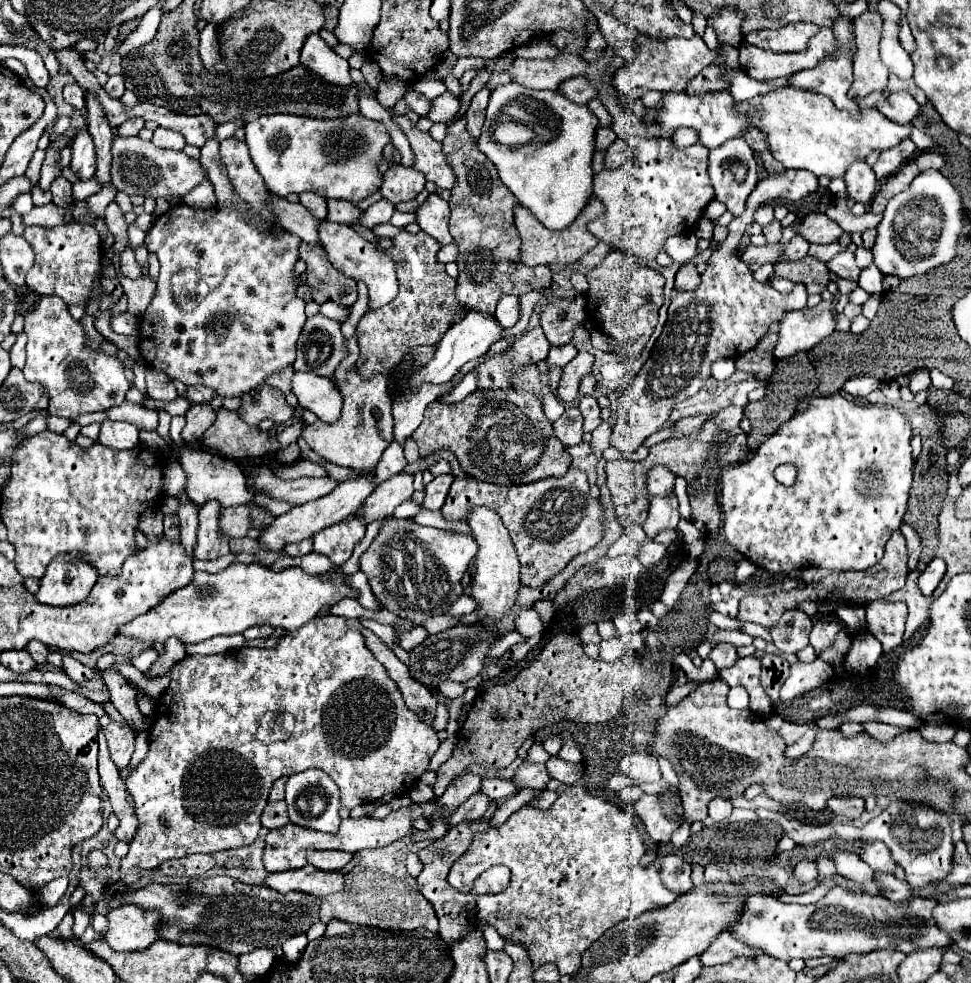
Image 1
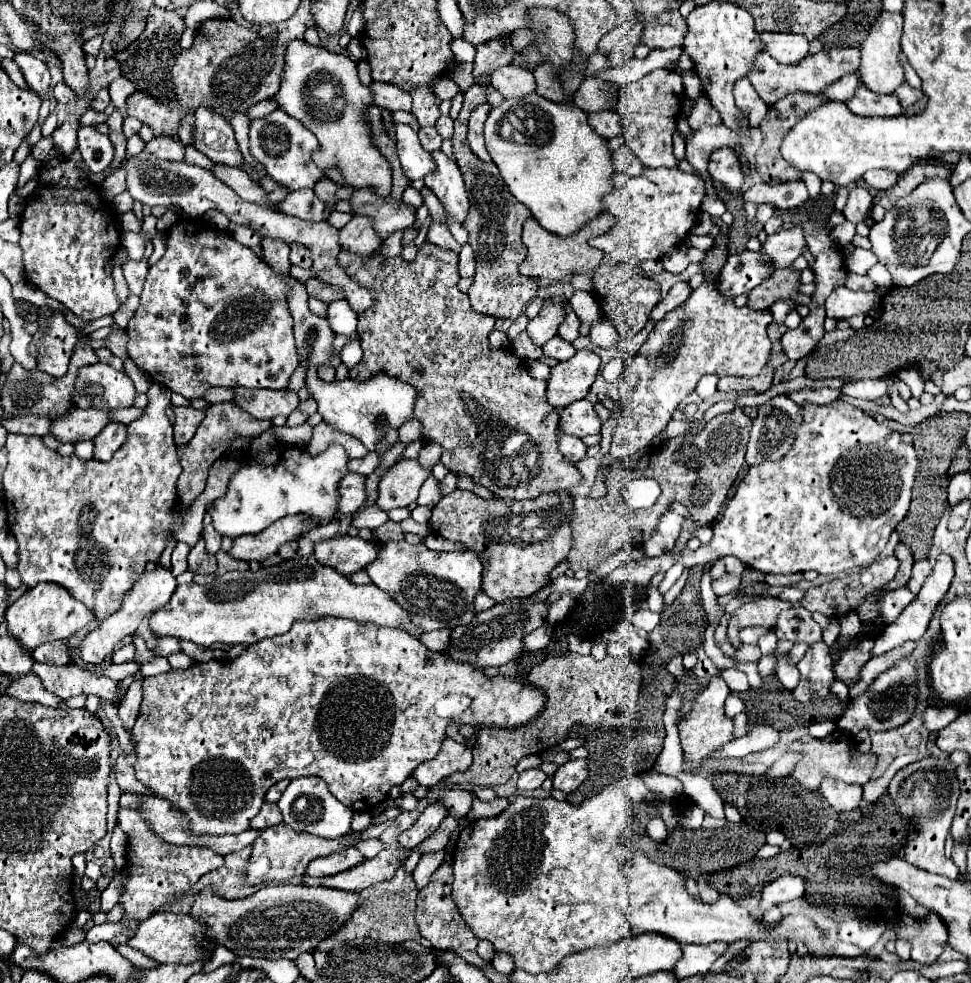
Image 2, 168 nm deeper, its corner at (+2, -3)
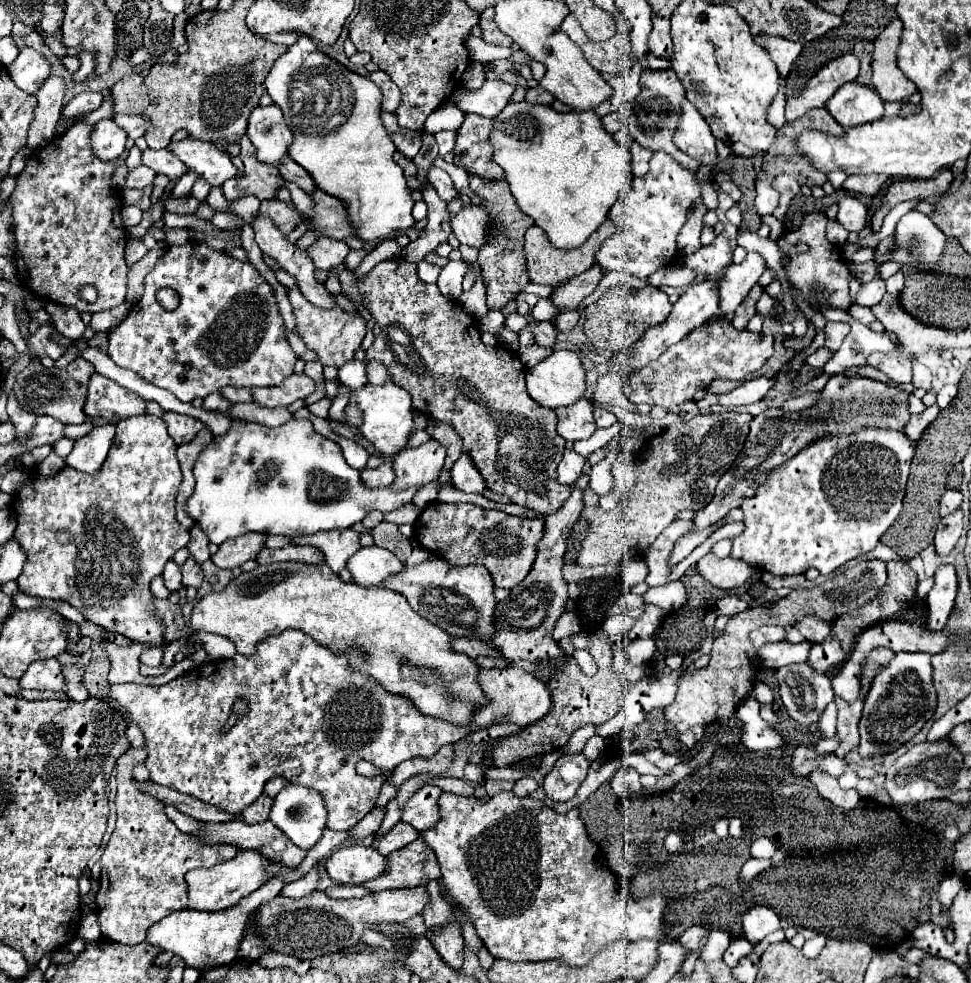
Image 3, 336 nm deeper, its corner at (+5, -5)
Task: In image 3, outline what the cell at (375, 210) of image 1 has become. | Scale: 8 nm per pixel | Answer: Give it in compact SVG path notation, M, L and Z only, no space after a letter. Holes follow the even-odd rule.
M318 237L308 249L308 257L312 259L314 267L318 269L332 269L334 265L340 265L344 257L348 255L350 247L344 241L334 241L328 237Z

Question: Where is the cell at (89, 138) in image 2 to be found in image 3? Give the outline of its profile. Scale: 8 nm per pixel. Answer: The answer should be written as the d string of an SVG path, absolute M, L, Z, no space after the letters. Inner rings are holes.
M104 119L96 123L94 135L94 155L100 159L114 159L120 157L126 149L126 131L114 123L114 119Z

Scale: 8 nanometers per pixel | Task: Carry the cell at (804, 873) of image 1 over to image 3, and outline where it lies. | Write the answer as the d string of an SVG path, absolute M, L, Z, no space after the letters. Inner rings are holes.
M764 905L752 907L750 911L746 911L746 915L742 919L744 937L752 945L760 943L766 935L770 935L778 929L780 929L780 917L770 907L764 907Z

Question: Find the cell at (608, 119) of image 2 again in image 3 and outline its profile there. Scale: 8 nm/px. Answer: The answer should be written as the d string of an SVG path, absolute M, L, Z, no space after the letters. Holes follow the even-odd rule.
M608 113L608 115L604 115L602 117L602 125L604 125L604 129L608 131L608 133L616 133L622 125L620 125L620 119L618 119L618 113Z

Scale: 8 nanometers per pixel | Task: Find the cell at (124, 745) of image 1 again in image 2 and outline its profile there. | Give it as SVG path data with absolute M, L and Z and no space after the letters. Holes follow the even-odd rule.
M131 749L131 753L125 753L125 751L119 751L119 757L113 765L113 773L115 773L115 779L121 787L121 791L131 791L131 793L145 793L145 795L151 795L143 785L139 785L139 781L135 779L133 775L133 765L137 761L137 753L135 749Z

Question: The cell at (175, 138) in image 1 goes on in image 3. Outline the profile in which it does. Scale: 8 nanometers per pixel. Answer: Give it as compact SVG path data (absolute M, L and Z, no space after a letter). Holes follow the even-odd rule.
M146 149L144 155L142 155L142 161L144 161L146 167L154 169L156 173L168 175L170 181L178 181L188 171L188 167L174 153L170 153L168 149L160 149L160 151Z

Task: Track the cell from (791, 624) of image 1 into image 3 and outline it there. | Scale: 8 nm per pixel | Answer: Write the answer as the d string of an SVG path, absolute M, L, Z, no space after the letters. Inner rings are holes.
M806 615L800 623L794 625L808 641L812 643L820 643L822 639L826 639L830 635L830 627L832 627L832 621L824 621L824 619L818 619L818 617L810 617Z

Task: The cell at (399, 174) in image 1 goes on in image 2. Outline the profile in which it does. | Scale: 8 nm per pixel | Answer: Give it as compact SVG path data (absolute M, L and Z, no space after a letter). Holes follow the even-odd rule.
M359 189L349 199L355 215L373 217L373 227L379 237L407 229L415 223L415 209L393 195L379 195L375 189Z

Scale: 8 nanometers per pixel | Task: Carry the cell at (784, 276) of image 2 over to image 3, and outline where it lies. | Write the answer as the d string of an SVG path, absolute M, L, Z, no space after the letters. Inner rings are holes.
M754 285L752 289L750 289L750 293L746 295L746 299L740 303L740 307L738 307L738 311L734 313L734 327L738 329L738 331L742 331L744 327L746 327L746 323L756 315L756 301L758 301L758 297L764 293L764 289L760 287L760 285Z

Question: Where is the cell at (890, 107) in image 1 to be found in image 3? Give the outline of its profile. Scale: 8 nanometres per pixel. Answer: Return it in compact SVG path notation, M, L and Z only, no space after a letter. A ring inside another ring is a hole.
M846 83L846 87L840 87L830 101L826 101L826 111L838 119L842 127L856 127L862 123L876 121L884 115L882 99L876 91L854 83Z

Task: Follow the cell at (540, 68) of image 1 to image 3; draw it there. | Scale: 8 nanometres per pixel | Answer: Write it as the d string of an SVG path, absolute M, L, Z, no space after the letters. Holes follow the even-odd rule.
M484 81L478 91L462 91L454 93L454 101L458 109L466 113L476 113L482 117L496 119L504 105L510 101L516 85L508 85L504 81Z

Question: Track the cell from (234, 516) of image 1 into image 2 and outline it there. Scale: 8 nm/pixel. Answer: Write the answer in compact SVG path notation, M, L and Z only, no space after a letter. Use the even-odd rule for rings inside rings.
M205 515L205 529L203 529L203 537L205 537L205 545L209 549L209 553L217 553L221 549L221 535L213 529L211 523L211 515Z

